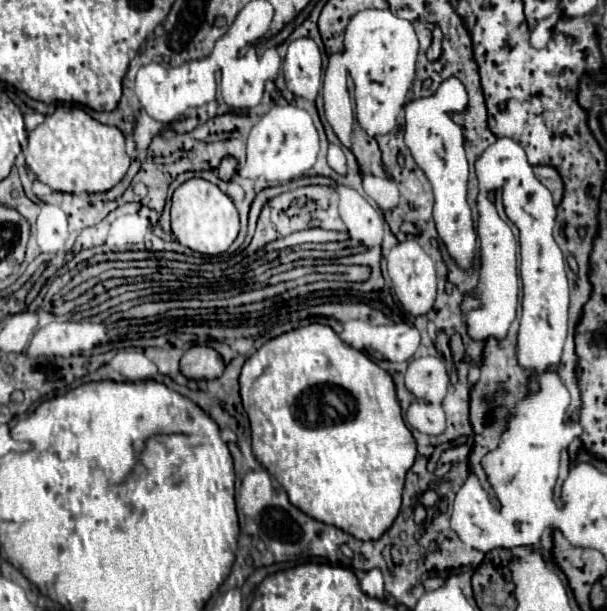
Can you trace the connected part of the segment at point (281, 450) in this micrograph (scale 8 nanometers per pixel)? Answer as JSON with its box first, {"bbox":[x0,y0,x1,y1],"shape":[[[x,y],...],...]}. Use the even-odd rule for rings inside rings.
{"bbox":[239,324,417,540],"shape":[[[307,324],[295,330],[289,330],[273,340],[269,340],[267,344],[263,344],[243,366],[241,376],[239,376],[239,386],[241,386],[241,398],[243,398],[243,408],[249,416],[251,422],[251,438],[253,438],[253,454],[255,458],[263,464],[263,468],[273,474],[277,478],[277,482],[285,488],[289,500],[293,506],[297,506],[301,512],[305,512],[307,516],[323,522],[323,524],[331,524],[341,528],[343,532],[359,538],[359,540],[379,540],[395,522],[399,508],[401,508],[401,492],[403,492],[403,484],[405,484],[405,476],[409,472],[409,468],[415,462],[417,456],[417,444],[415,438],[411,434],[411,430],[405,426],[403,422],[403,414],[401,414],[401,406],[395,394],[395,384],[393,378],[389,376],[389,372],[385,372],[383,368],[379,368],[371,358],[367,358],[363,352],[349,348],[349,344],[345,344],[339,334],[327,326],[327,324]]]}

